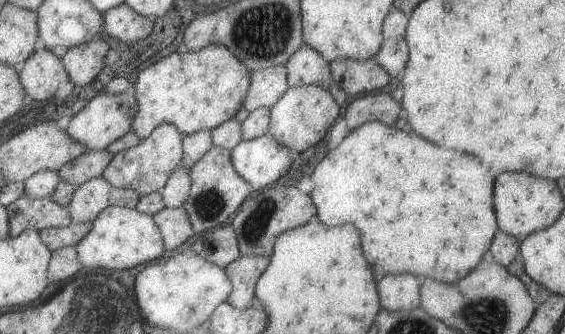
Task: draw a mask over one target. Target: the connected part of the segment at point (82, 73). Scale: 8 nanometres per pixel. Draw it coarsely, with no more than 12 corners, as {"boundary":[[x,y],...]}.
{"boundary":[[102,38],[70,49],[71,80],[85,86],[104,71],[110,43]]}

